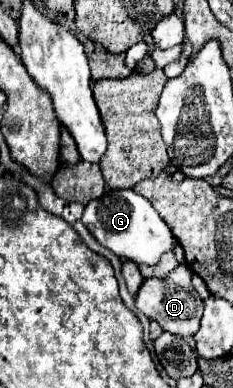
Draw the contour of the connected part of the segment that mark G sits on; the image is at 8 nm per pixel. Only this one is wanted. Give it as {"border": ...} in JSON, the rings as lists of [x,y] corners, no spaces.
{"border":[[[132,189],[106,191],[100,199],[90,201],[82,215],[82,223],[102,247],[136,265],[156,265],[160,257],[174,247],[172,233],[166,227],[164,219],[142,195]]]}

